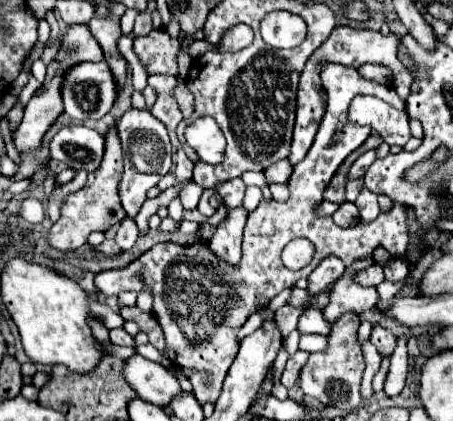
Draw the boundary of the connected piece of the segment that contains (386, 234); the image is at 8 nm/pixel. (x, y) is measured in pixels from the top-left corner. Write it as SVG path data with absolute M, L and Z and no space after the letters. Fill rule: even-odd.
M322 63L320 77L326 91L326 115L320 123L316 139L308 155L294 165L294 171L288 179L288 201L280 203L274 199L262 199L260 205L248 215L242 241L242 259L238 267L232 267L232 263L224 263L224 259L214 255L206 241L194 241L192 245L156 243L152 249L142 253L126 267L100 271L94 275L96 289L106 297L118 295L122 291L152 291L152 313L164 331L168 357L174 365L182 369L196 369L196 373L190 375L190 383L194 387L194 397L200 405L216 403L216 399L220 397L224 375L228 373L228 367L232 365L232 359L236 357L236 351L240 347L238 331L242 329L246 319L254 311L266 307L282 289L294 287L300 277L308 277L308 273L326 255L334 253L344 261L346 267L350 267L358 259L372 257L378 245L388 245L388 251L398 257L402 257L406 251L408 207L404 207L402 203L392 203L392 209L380 213L372 223L358 223L356 227L346 229L336 225L332 217L316 217L312 213L314 205L322 201L322 193L340 163L370 135L368 127L350 125L346 119L352 97L364 93L384 99L396 109L406 107L404 99L400 99L390 85L368 81L360 77L358 71L352 67L344 67L340 63ZM296 237L310 239L316 247L316 253L304 269L288 271L280 261L280 253L284 245ZM140 269L144 269L144 281L136 279L136 273ZM204 371L210 371L214 375L210 387L204 385Z

